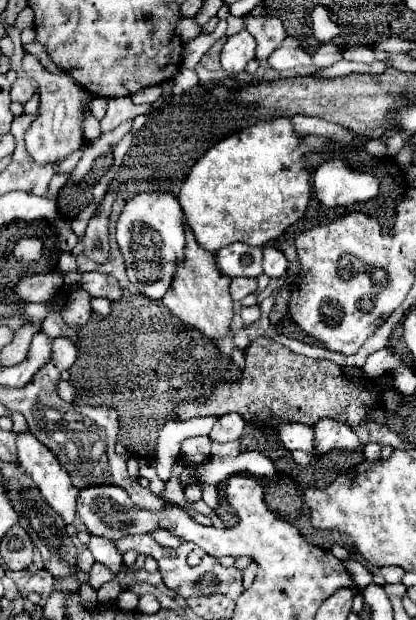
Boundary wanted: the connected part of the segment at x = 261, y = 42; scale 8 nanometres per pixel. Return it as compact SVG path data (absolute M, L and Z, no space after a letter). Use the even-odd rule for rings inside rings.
M246 16L246 30L256 38L256 58L268 60L270 54L280 46L280 42L286 38L286 30L278 18L262 16L252 18Z

